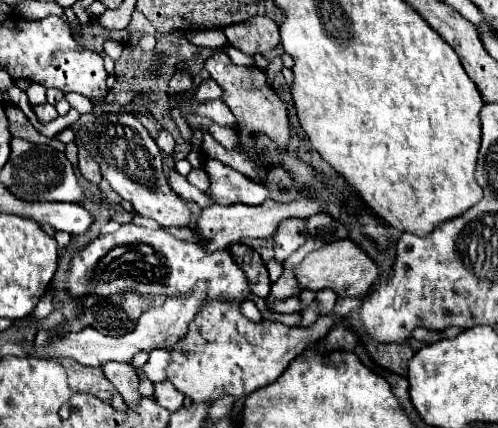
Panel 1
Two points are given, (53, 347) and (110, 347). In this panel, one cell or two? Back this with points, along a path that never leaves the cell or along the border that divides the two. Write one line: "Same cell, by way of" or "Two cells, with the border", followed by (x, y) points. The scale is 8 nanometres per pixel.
Same cell, by way of (81, 351)

